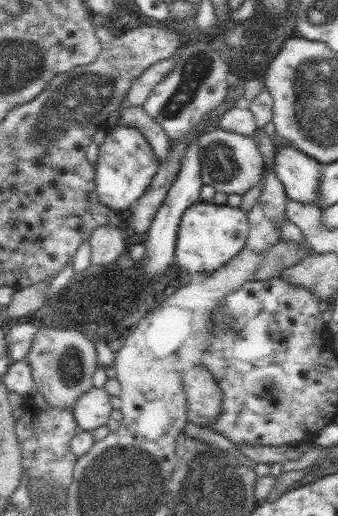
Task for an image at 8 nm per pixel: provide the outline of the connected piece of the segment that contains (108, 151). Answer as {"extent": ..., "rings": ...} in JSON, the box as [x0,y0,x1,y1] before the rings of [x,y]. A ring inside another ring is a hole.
{"extent":[95,125,158,211],"rings":[[[114,125],[98,150],[95,166],[98,199],[115,211],[131,208],[150,186],[158,172],[158,164],[158,158],[140,129],[130,125]]]}

